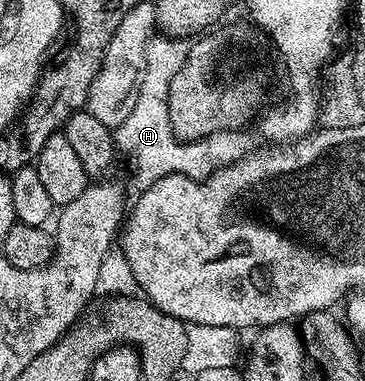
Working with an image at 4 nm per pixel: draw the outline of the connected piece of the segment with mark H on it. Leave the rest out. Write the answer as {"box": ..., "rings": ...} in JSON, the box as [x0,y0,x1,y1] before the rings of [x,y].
{"box":[115,37,245,188],"rings":[[[157,37],[149,49],[148,70],[161,71],[158,79],[146,78],[141,84],[141,92],[135,101],[135,109],[127,116],[127,121],[115,129],[118,152],[133,158],[133,175],[141,182],[142,188],[155,185],[168,175],[186,175],[195,180],[205,179],[220,169],[245,158],[244,134],[236,131],[216,131],[208,139],[178,139],[169,116],[169,83],[184,65],[191,50],[190,44],[181,37]]]}

